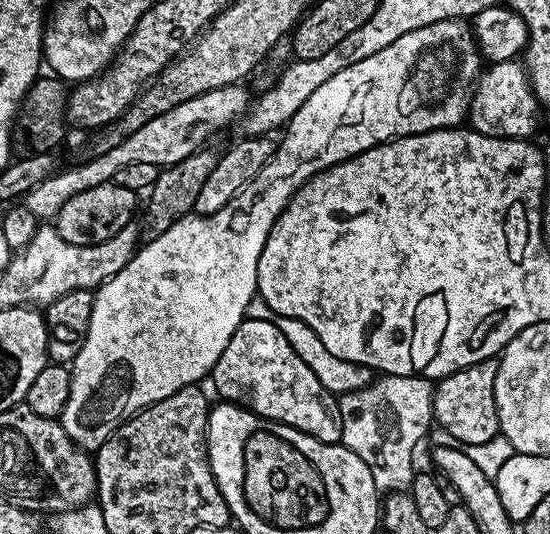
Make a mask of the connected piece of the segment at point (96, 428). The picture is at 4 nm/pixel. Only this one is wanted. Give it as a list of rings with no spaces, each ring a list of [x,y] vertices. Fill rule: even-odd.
[[[464,20],[440,21],[431,23],[427,27],[419,27],[419,31],[407,31],[407,35],[399,35],[395,43],[383,47],[383,51],[375,51],[375,55],[363,59],[359,63],[351,63],[351,67],[343,67],[339,75],[331,75],[323,87],[318,87],[311,91],[307,103],[295,111],[295,115],[289,124],[284,126],[279,140],[276,142],[271,159],[247,183],[241,190],[234,195],[219,211],[211,215],[203,216],[202,213],[190,213],[187,217],[180,217],[167,231],[163,231],[152,239],[146,240],[133,254],[132,259],[119,271],[110,281],[101,284],[101,288],[96,290],[93,298],[93,310],[91,311],[91,327],[87,327],[87,339],[83,343],[83,348],[79,350],[79,355],[71,363],[71,391],[67,399],[67,405],[63,407],[59,418],[62,427],[67,431],[67,435],[73,440],[73,444],[86,451],[96,451],[101,444],[118,429],[121,424],[129,418],[140,413],[142,409],[148,409],[156,401],[167,399],[175,391],[179,391],[188,385],[197,385],[201,380],[208,378],[213,372],[215,363],[219,363],[219,355],[223,355],[223,350],[227,348],[227,343],[231,343],[231,335],[240,327],[241,322],[246,320],[245,312],[247,307],[258,296],[257,292],[257,264],[259,255],[263,255],[263,243],[267,243],[267,235],[271,227],[279,219],[279,215],[287,207],[287,203],[297,194],[298,189],[306,181],[325,169],[330,169],[333,165],[343,163],[363,151],[367,151],[376,145],[382,145],[385,141],[391,141],[394,137],[410,137],[416,133],[426,133],[436,129],[456,129],[469,116],[469,105],[473,102],[473,92],[477,87],[477,79],[483,72],[483,54],[479,48],[479,42],[470,26]]]

